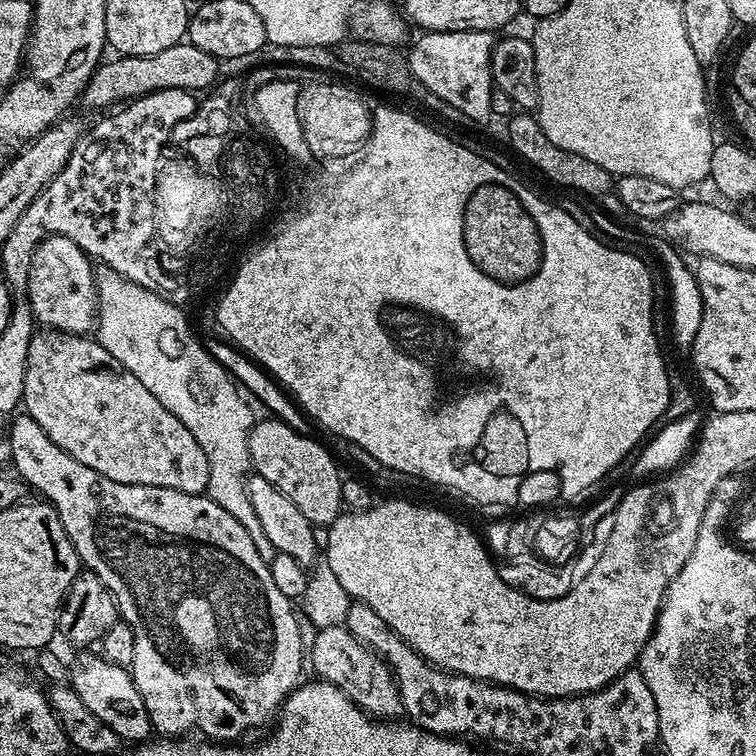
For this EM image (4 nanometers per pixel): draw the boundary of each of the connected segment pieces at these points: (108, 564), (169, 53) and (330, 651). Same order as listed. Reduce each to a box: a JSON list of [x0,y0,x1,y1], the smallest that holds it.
[[8,414,306,742],[82,42,218,108],[310,626,404,722]]

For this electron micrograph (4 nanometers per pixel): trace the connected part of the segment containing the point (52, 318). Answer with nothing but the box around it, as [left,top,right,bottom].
[26,236,96,334]

